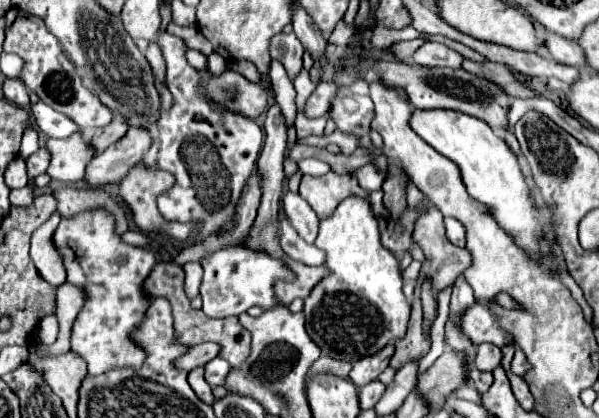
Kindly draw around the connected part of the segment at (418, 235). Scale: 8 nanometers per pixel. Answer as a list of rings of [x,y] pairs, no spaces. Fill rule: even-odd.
[[[407,178],[407,204],[409,208],[417,208],[417,206],[425,206],[425,212],[415,220],[415,232],[413,232],[413,238],[415,242],[425,250],[429,262],[423,264],[423,268],[427,270],[427,274],[431,274],[431,278],[435,278],[435,294],[453,284],[455,278],[471,264],[471,254],[465,250],[465,248],[459,248],[459,246],[453,246],[447,236],[445,236],[445,226],[443,226],[443,214],[439,214],[439,210],[427,200],[427,196],[421,194],[421,190],[411,182],[411,178]]]

